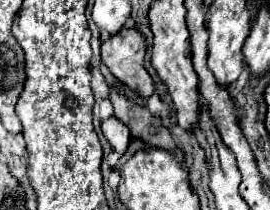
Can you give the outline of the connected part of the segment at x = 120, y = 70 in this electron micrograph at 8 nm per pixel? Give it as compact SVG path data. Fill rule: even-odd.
M123 29L117 35L111 35L101 45L101 59L109 71L129 89L141 97L151 97L155 91L153 77L145 69L147 41L145 35L137 29Z

